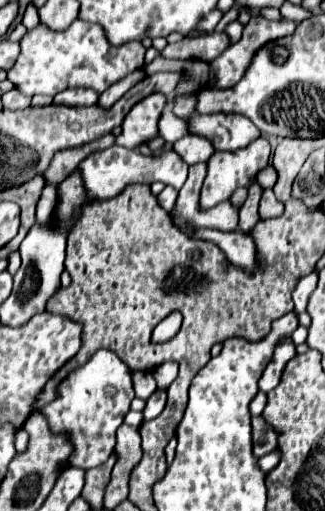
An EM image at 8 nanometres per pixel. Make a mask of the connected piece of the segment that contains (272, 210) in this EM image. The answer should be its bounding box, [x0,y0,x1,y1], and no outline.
[260,189,284,219]

